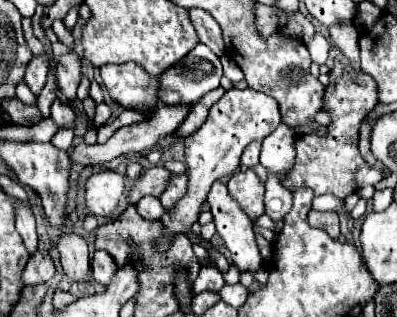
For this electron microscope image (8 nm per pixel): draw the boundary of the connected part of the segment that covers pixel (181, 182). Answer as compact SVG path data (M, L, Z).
M176 175L170 187L166 187L166 191L160 195L160 201L166 209L174 209L176 203L186 195L186 191L188 191L188 175Z

